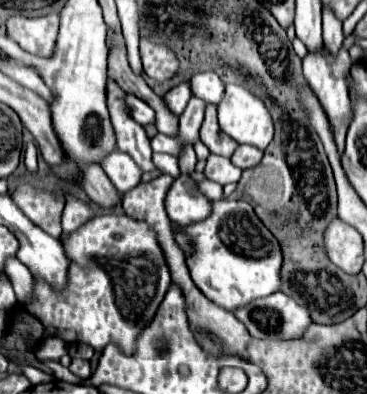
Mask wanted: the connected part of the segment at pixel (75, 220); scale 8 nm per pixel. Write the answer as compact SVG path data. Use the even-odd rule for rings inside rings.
M68 196L64 214L62 214L62 230L64 232L74 232L76 228L80 228L84 222L88 222L92 218L92 210L88 204L80 202L74 196Z

